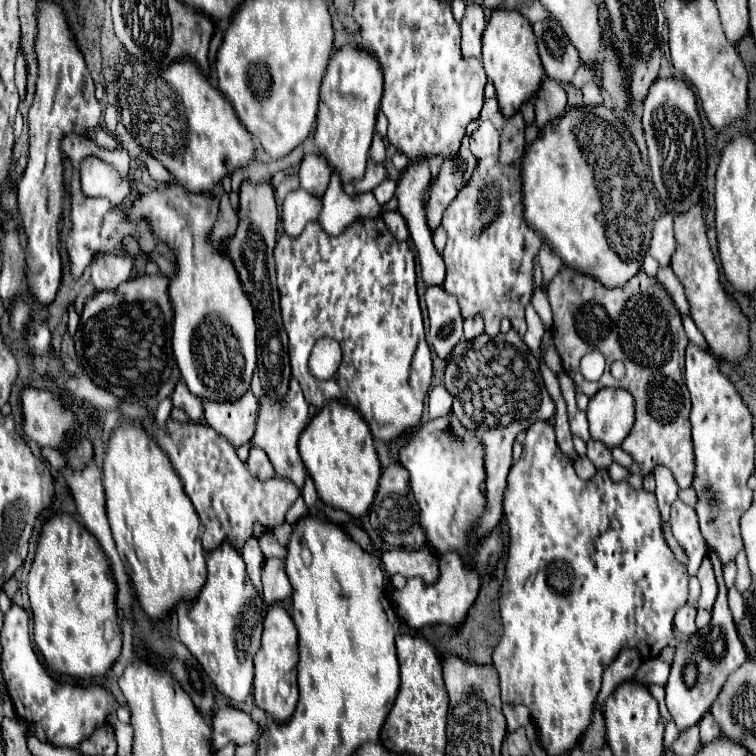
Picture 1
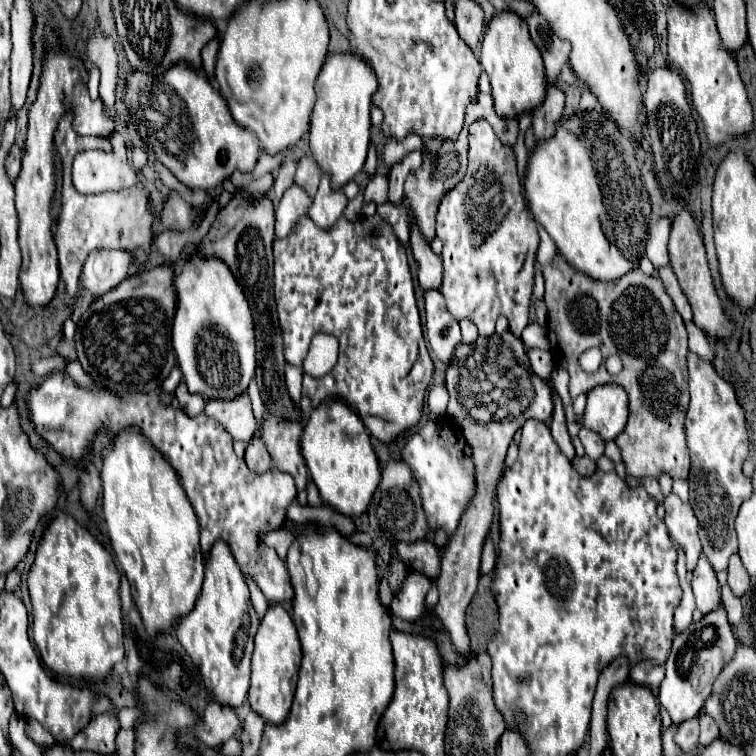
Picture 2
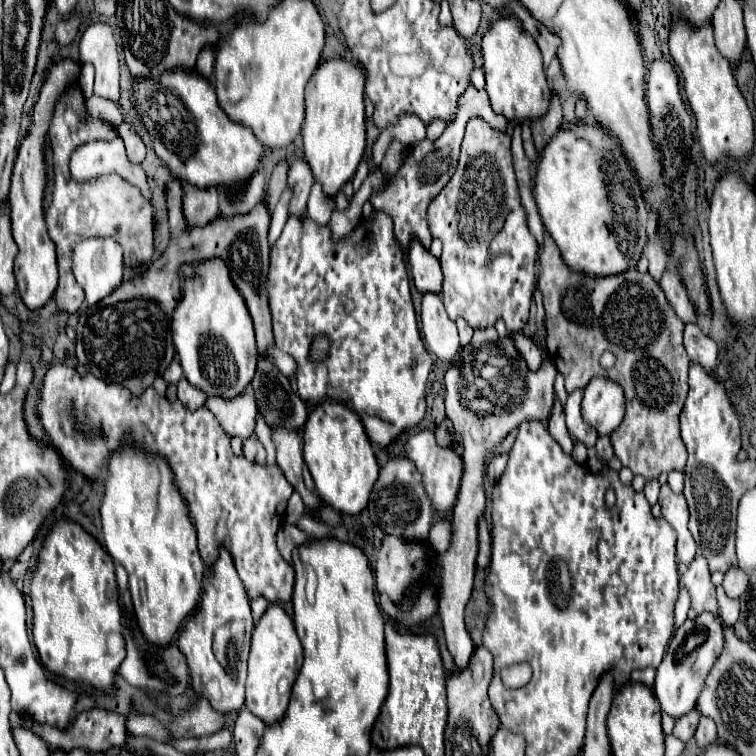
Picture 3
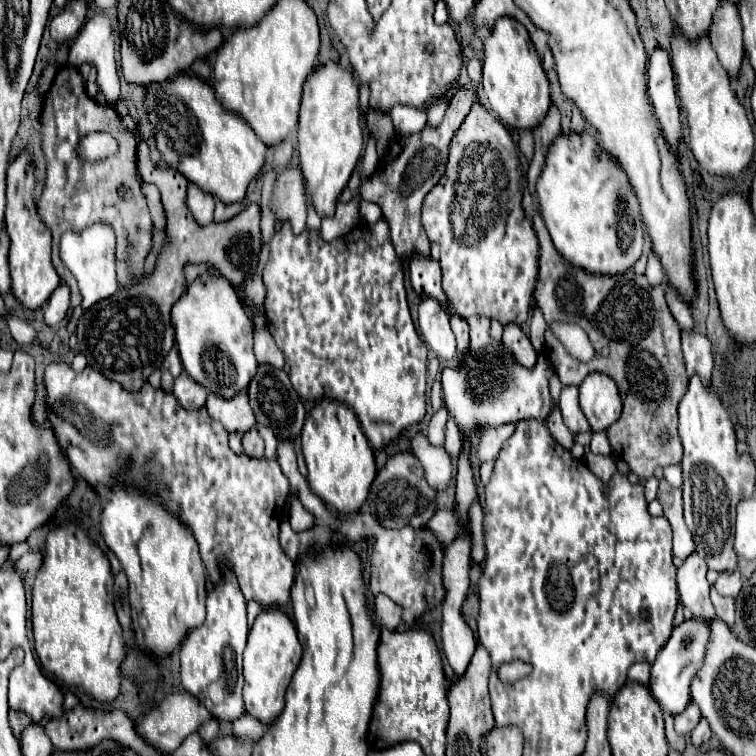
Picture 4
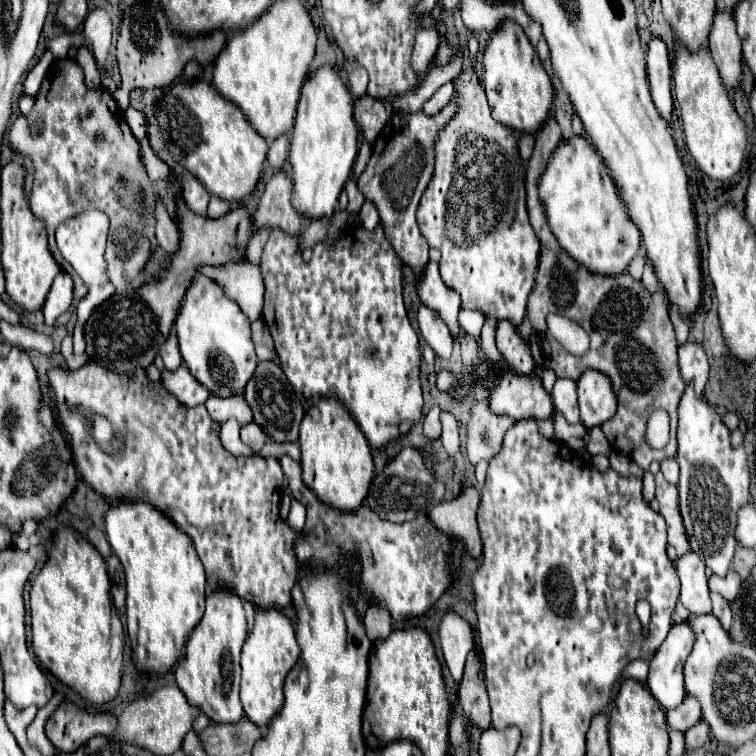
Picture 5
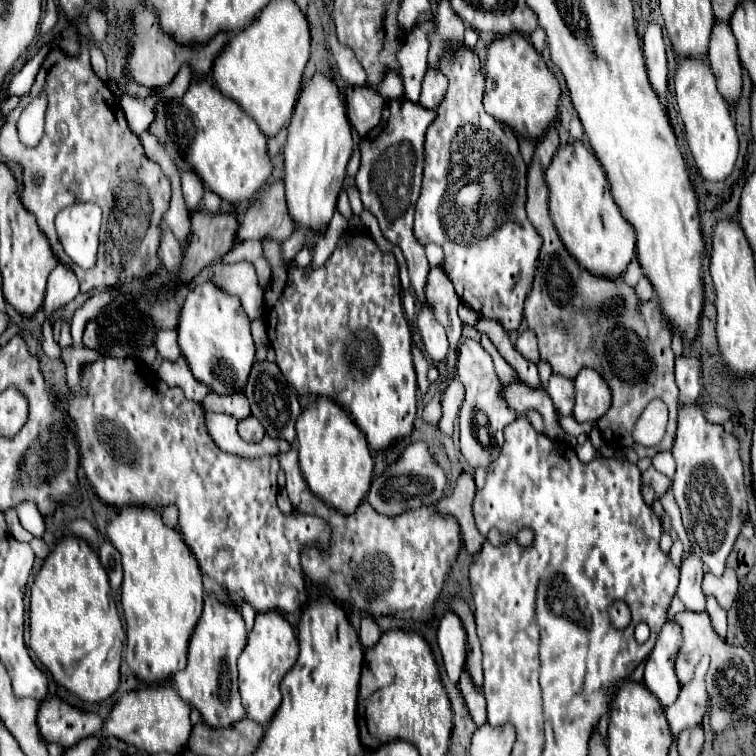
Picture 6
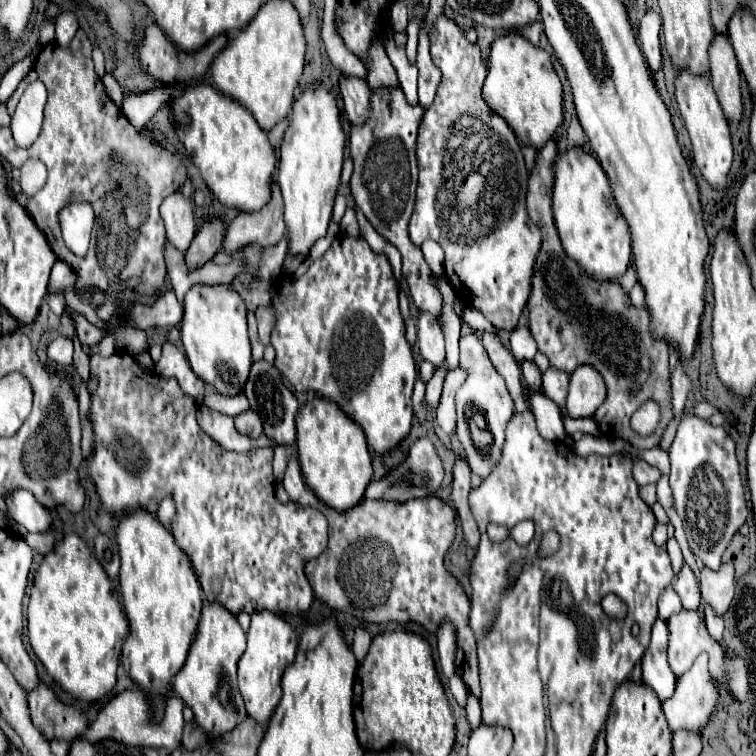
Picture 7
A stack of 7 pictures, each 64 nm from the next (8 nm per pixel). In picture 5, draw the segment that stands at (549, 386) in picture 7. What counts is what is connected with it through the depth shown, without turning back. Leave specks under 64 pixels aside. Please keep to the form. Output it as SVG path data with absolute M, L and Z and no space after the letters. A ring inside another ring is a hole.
M558 378L554 384L554 390L552 390L552 400L554 400L554 408L564 414L568 424L582 424L574 380Z

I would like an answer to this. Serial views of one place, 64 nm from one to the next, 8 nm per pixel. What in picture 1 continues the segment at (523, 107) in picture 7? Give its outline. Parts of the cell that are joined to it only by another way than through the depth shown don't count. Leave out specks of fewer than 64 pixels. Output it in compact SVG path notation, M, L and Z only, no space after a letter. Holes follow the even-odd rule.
M496 8L486 24L484 36L482 36L482 62L486 76L492 80L498 96L498 104L504 116L516 114L526 100L534 96L534 92L540 88L544 70L540 64L536 40L532 36L532 24L528 18L524 18L516 10Z

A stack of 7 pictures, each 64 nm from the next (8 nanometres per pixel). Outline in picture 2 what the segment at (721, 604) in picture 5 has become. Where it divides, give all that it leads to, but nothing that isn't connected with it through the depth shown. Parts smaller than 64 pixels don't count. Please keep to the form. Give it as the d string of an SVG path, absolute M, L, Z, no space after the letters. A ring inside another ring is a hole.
M722 586L722 604L728 612L728 620L732 626L736 626L742 618L742 602L738 596L732 594L732 590L728 586Z

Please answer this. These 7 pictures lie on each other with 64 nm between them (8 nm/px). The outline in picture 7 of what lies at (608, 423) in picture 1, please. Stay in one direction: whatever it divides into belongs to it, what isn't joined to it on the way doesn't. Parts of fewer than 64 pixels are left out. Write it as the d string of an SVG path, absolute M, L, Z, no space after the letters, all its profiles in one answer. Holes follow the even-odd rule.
M580 366L570 376L566 412L570 418L592 418L604 402L604 378L592 366Z

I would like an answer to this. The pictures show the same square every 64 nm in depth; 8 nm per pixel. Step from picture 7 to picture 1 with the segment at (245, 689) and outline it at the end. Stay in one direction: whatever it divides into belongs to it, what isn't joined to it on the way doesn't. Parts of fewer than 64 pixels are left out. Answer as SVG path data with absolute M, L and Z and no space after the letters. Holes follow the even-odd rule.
M272 606L264 618L262 648L254 656L254 704L278 722L288 722L295 711L299 691L296 680L298 663L298 632L290 614L282 606Z

